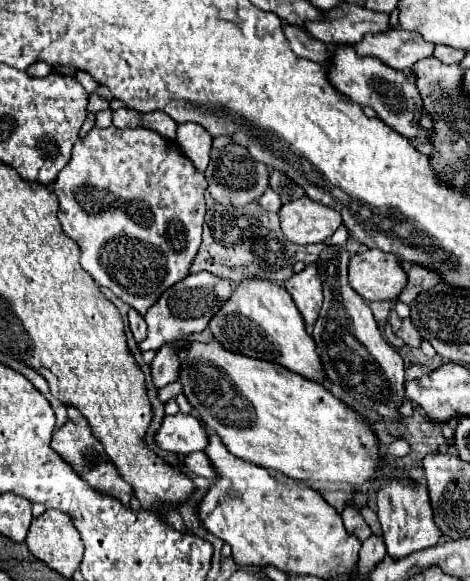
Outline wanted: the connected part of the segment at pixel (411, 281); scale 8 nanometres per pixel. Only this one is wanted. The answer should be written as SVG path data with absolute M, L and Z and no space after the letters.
M410 264L406 274L408 274L408 284L400 294L400 300L404 304L410 304L420 292L432 288L434 284L438 284L442 280L438 276L438 272L430 272L430 268L422 268L420 264Z

